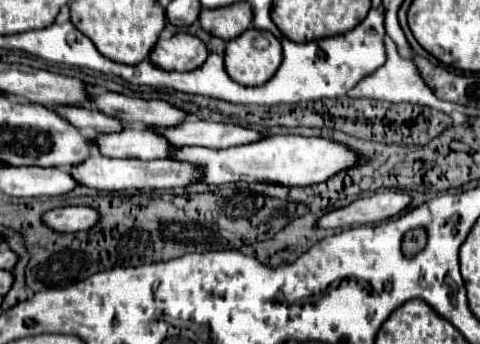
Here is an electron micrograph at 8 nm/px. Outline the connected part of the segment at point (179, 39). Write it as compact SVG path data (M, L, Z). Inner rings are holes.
M178 32L168 40L158 40L148 60L166 72L190 72L202 66L208 56L204 42L186 32Z

